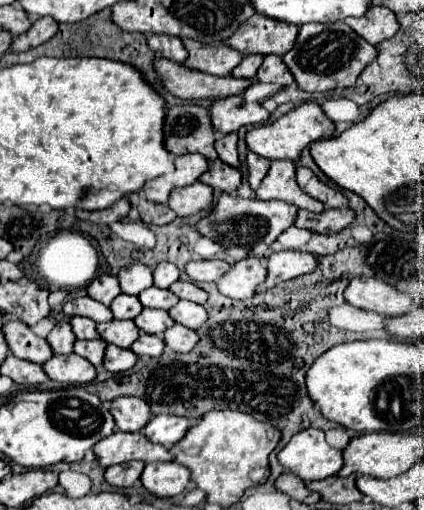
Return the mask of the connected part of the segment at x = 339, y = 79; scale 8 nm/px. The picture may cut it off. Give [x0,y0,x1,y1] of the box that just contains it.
[283,22,375,92]

